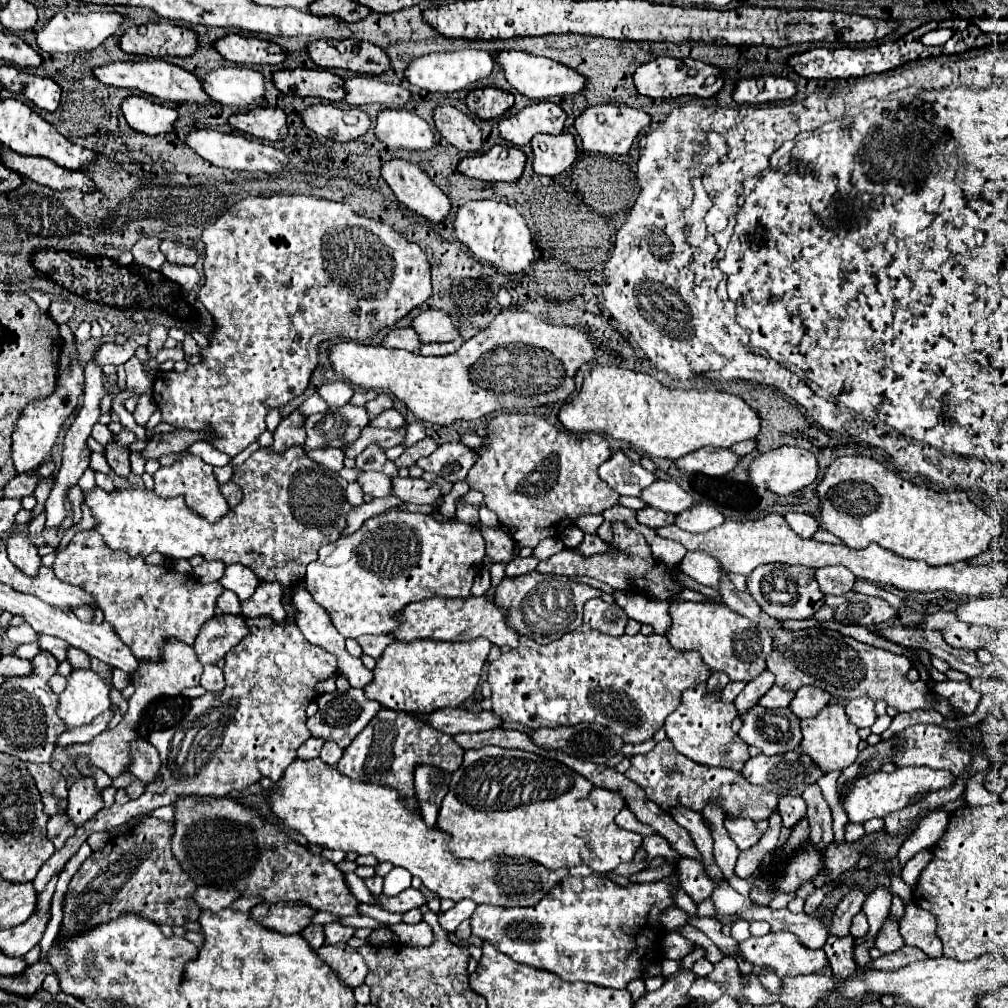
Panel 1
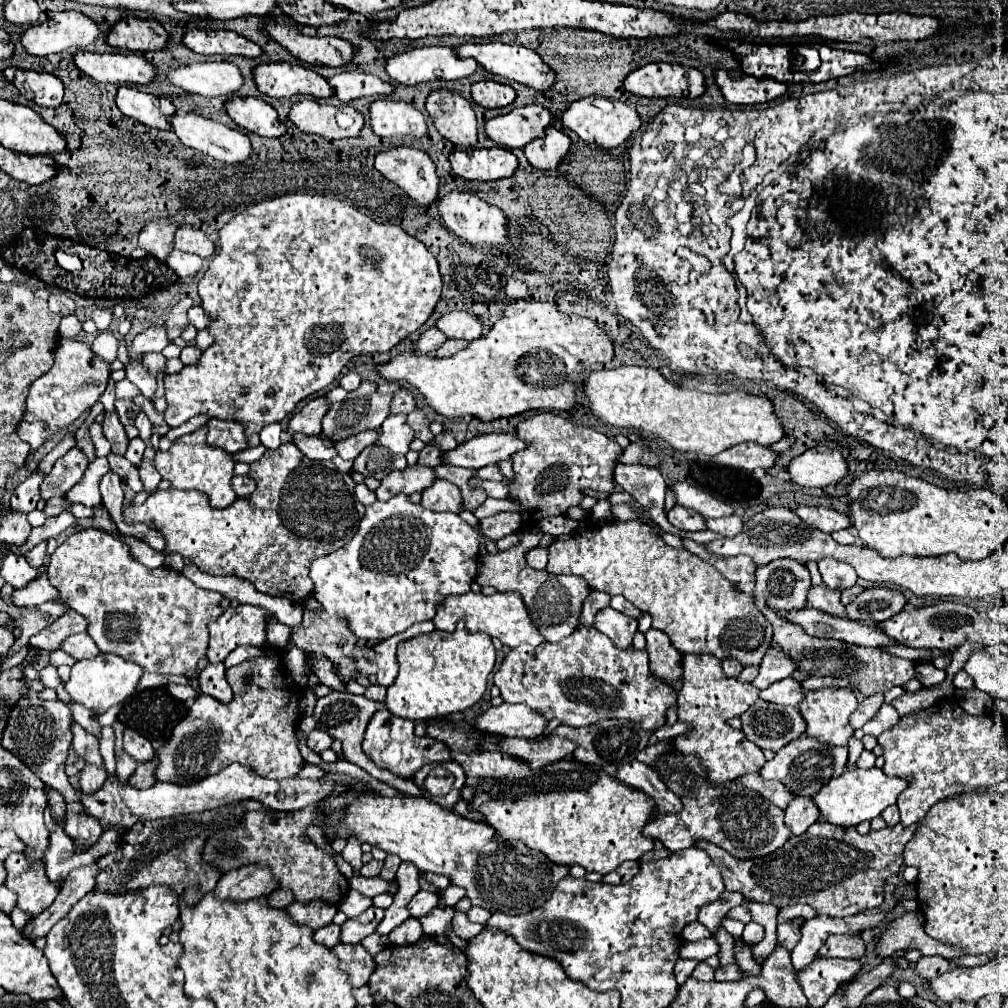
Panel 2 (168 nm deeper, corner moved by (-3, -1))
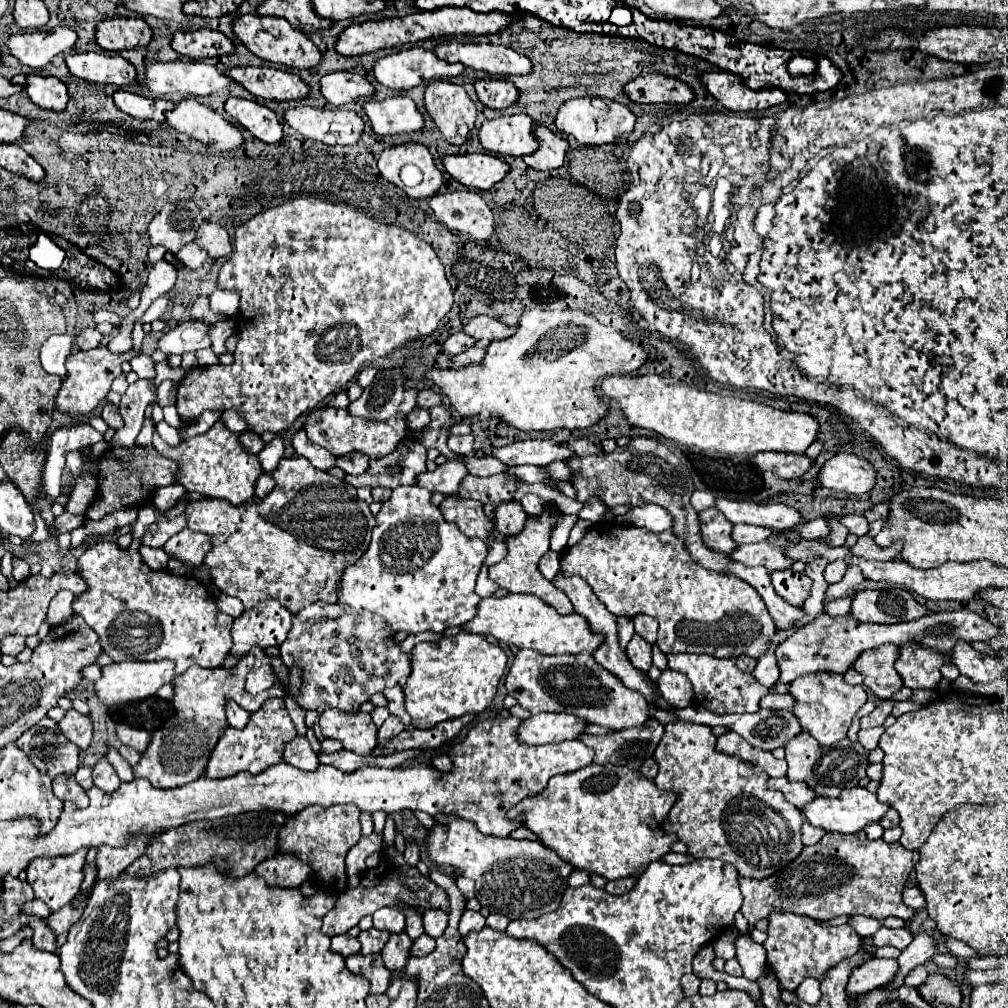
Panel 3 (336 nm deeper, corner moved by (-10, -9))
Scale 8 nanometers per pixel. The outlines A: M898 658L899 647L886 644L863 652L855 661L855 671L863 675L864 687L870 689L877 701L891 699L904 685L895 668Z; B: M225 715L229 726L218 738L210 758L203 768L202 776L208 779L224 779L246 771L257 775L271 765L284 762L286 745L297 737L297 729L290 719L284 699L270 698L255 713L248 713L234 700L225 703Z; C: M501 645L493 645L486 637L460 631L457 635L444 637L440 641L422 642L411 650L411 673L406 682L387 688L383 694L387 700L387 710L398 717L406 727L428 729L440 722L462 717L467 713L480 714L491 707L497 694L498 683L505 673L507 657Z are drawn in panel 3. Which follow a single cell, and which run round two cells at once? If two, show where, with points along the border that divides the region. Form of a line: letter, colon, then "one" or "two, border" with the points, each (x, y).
A: one
B: two, border (250, 714), (246, 724), (241, 728), (229, 726)
C: two, border (402, 685), (403, 706), (410, 717), (411, 725)

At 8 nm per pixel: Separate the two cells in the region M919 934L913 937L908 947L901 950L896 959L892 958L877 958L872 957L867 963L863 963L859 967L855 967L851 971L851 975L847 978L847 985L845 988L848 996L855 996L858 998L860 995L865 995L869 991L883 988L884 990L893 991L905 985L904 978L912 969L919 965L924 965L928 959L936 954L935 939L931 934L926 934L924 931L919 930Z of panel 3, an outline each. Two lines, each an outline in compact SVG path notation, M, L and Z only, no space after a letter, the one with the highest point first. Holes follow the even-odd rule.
M919 930L919 934L913 937L908 947L901 950L898 954L896 962L898 962L898 971L894 974L894 979L883 985L884 990L893 991L905 985L904 978L912 969L919 965L924 965L928 959L936 954L935 939L931 934L926 934L924 931Z
M872 957L867 963L851 971L851 975L847 978L846 994L858 998L869 991L883 988L883 985L894 979L896 971L898 971L896 959Z

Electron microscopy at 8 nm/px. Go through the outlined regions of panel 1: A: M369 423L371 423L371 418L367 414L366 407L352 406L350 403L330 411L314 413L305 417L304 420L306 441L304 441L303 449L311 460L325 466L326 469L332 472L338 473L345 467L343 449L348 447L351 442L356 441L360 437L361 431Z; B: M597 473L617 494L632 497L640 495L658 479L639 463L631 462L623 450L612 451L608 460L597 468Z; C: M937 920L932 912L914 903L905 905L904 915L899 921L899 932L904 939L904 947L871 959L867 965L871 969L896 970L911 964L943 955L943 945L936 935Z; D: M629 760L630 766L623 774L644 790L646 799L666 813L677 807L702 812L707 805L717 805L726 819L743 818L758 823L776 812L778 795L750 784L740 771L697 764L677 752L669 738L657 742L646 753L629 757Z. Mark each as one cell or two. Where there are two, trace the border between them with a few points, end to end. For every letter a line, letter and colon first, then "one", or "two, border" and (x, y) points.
A: two, border (342, 449), (334, 446), (323, 446), (316, 447), (307, 453)
B: one
C: two, border (905, 945), (915, 945), (926, 957)
D: one

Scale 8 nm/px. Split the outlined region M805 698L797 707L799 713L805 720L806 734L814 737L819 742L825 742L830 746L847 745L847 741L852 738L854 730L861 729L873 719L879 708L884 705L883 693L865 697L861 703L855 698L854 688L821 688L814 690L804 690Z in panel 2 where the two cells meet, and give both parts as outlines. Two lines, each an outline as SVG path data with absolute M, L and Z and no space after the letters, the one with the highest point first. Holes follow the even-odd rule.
M821 688L814 690L804 690L805 698L797 707L799 713L805 720L806 734L814 737L819 742L825 742L830 746L847 745L847 741L852 738L854 730L849 723L852 715L858 707L858 701L855 698L854 688Z
M883 693L871 695L858 703L857 709L848 719L853 730L861 729L868 724L869 720L873 719L879 708L884 705L883 696Z

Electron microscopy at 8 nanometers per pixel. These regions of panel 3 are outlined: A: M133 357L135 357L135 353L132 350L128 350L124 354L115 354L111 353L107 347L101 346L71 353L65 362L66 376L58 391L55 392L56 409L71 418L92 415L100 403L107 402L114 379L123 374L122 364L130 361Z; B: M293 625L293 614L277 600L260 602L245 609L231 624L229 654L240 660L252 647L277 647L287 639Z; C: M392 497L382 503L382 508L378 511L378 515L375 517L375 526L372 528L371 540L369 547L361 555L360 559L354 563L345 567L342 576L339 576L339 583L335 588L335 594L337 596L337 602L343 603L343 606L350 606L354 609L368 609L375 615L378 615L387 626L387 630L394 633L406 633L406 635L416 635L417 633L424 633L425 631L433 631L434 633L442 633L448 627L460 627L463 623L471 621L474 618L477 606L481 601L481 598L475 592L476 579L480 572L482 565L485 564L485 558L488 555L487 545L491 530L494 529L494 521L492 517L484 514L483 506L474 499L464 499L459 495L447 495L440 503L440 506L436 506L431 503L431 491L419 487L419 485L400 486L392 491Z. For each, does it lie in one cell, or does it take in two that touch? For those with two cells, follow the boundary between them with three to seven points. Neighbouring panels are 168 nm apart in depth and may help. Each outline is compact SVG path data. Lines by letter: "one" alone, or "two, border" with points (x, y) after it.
A: one
B: one
C: two, border (439, 506), (439, 510), (446, 520), (454, 522), (468, 536), (485, 541)

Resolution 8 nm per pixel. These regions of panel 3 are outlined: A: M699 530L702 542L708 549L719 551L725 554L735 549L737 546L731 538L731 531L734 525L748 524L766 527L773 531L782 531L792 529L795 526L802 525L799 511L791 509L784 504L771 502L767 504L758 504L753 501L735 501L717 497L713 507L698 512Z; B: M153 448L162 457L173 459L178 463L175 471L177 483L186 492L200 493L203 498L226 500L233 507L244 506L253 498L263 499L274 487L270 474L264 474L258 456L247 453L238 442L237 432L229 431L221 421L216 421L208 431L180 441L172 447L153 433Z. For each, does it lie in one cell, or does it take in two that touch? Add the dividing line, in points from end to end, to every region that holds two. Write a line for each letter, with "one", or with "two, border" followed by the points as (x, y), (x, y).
A: two, border (713, 506), (723, 515), (733, 525)
B: two, border (263, 474), (254, 482), (255, 497)

